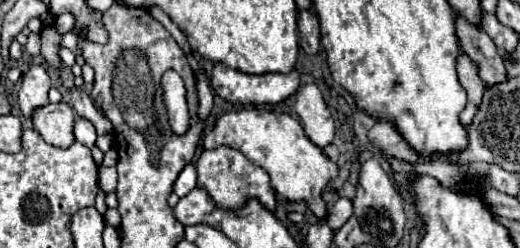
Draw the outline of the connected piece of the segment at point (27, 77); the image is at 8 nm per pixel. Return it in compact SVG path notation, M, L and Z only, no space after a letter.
M31 63L27 73L23 73L21 89L19 89L19 107L25 117L31 115L33 109L47 105L47 93L51 89L51 79L43 63Z

